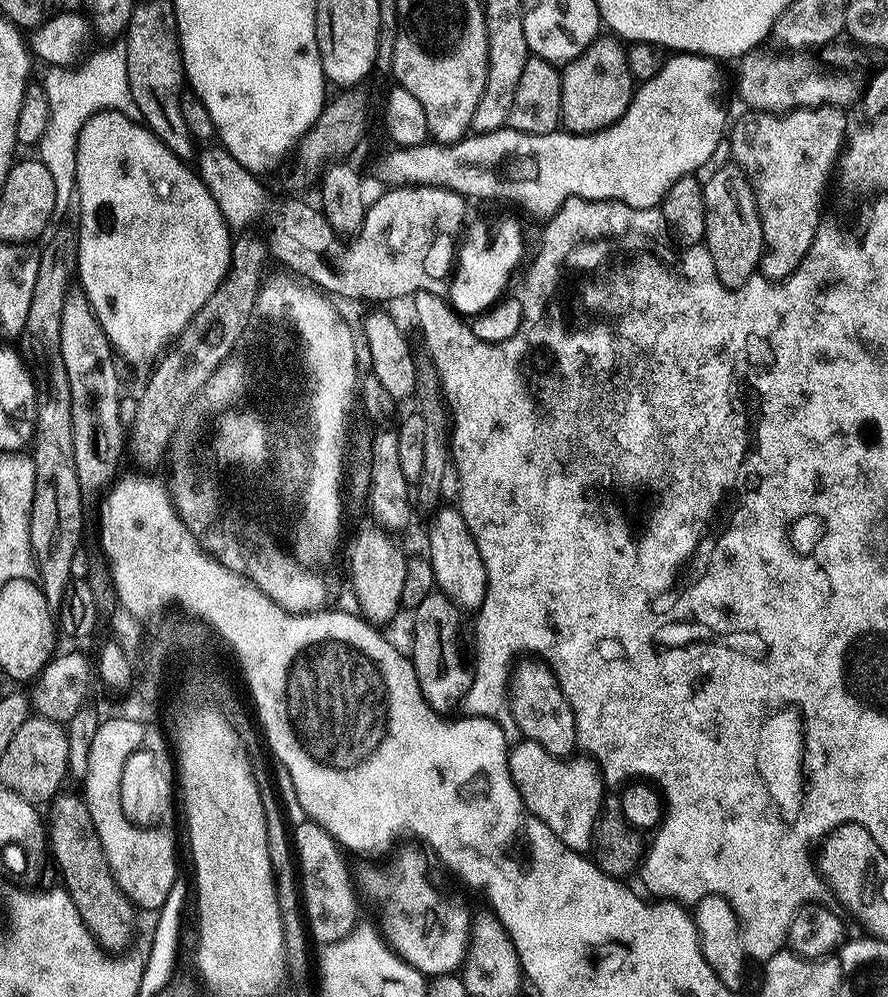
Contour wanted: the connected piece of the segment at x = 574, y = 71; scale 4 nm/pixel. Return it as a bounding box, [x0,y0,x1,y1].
[560,38,634,132]

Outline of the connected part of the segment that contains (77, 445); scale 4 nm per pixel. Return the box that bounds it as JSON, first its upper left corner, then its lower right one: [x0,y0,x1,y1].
[61,288,126,494]

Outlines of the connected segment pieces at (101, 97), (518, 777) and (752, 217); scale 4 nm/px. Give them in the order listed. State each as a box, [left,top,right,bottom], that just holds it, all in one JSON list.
[[38,38,136,214],[508,739,606,854],[703,162,764,290]]

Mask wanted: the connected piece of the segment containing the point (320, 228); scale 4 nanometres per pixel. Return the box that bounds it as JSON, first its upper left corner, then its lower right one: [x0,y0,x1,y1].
[270,186,465,300]

